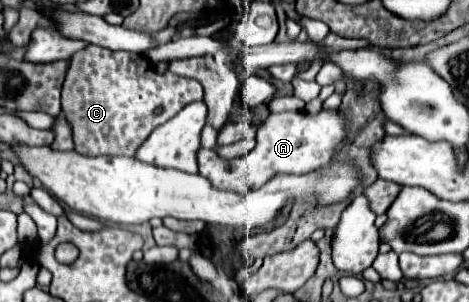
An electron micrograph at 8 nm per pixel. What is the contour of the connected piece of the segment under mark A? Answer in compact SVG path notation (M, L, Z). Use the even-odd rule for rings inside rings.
M321 111L317 115L309 113L277 113L269 115L263 127L257 131L257 147L249 151L245 157L239 159L221 159L215 151L199 149L197 151L197 165L199 173L211 181L213 187L219 191L239 191L247 193L249 189L261 187L267 179L275 175L303 175L311 173L323 165L327 165L333 155L337 143L345 139L345 117L337 111Z

